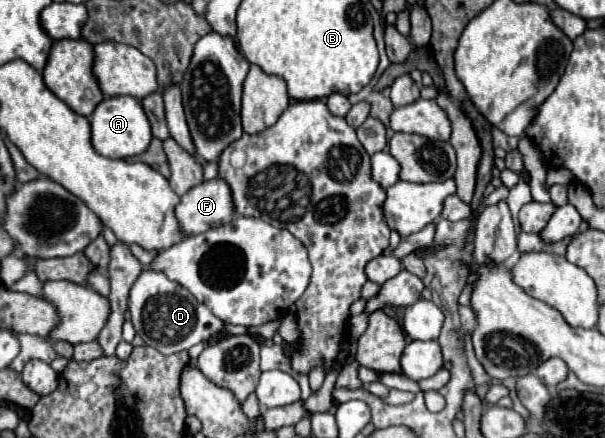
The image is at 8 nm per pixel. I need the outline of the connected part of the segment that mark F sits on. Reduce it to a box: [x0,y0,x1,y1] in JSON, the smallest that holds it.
[176,179,234,237]

